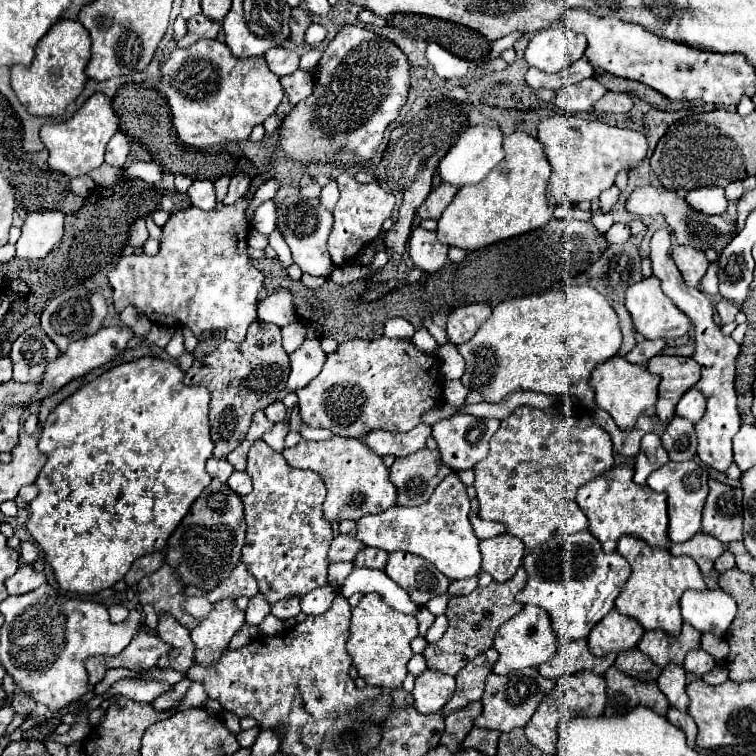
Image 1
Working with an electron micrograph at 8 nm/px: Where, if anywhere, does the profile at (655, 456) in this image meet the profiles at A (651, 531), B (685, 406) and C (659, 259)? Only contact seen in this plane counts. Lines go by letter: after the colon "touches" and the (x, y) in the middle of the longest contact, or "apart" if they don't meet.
A: touches (632, 476)
B: apart
C: apart

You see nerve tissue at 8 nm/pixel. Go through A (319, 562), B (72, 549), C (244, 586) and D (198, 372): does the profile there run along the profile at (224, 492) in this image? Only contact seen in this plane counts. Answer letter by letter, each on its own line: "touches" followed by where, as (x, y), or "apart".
A: touches (245, 528)
B: touches (187, 513)
C: touches (224, 580)
D: apart

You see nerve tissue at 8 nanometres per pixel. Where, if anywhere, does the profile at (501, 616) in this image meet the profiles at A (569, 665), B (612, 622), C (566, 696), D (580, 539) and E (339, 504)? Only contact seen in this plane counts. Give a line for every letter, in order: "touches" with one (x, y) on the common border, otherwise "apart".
A: apart
B: apart
C: apart
D: touches (523, 587)
E: apart

